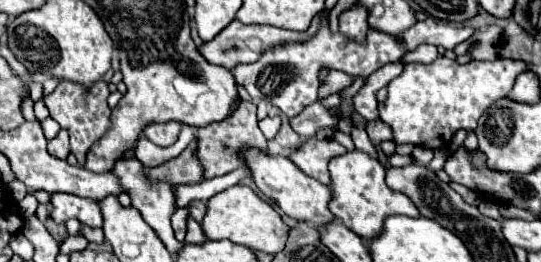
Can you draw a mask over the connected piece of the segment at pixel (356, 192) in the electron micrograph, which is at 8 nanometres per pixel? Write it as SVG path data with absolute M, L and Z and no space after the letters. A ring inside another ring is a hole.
M353 150L343 156L337 156L329 162L329 174L331 174L331 202L329 210L337 220L341 220L347 228L351 228L355 234L359 234L363 240L371 240L381 232L381 220L389 214L405 214L411 218L417 218L417 206L401 192L391 190L385 184L385 168L367 152Z

